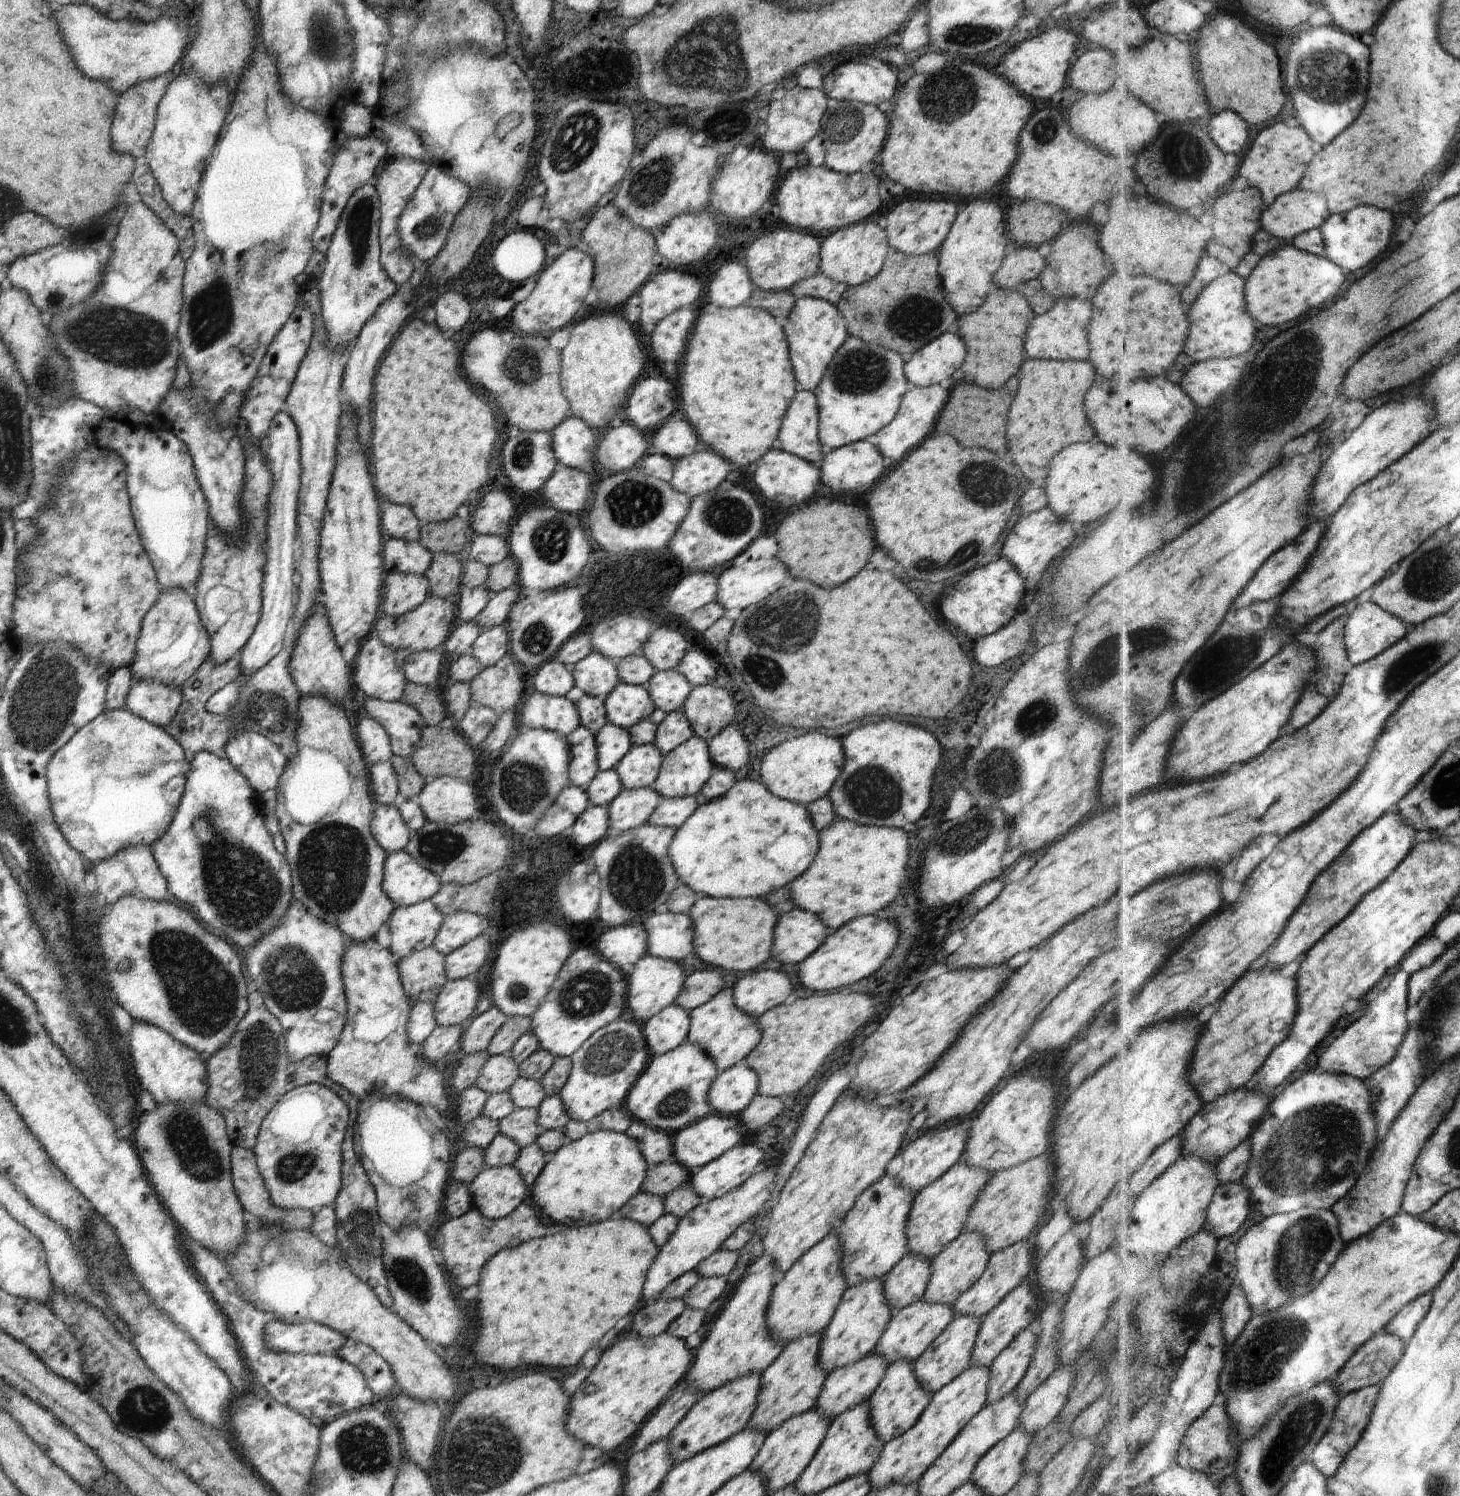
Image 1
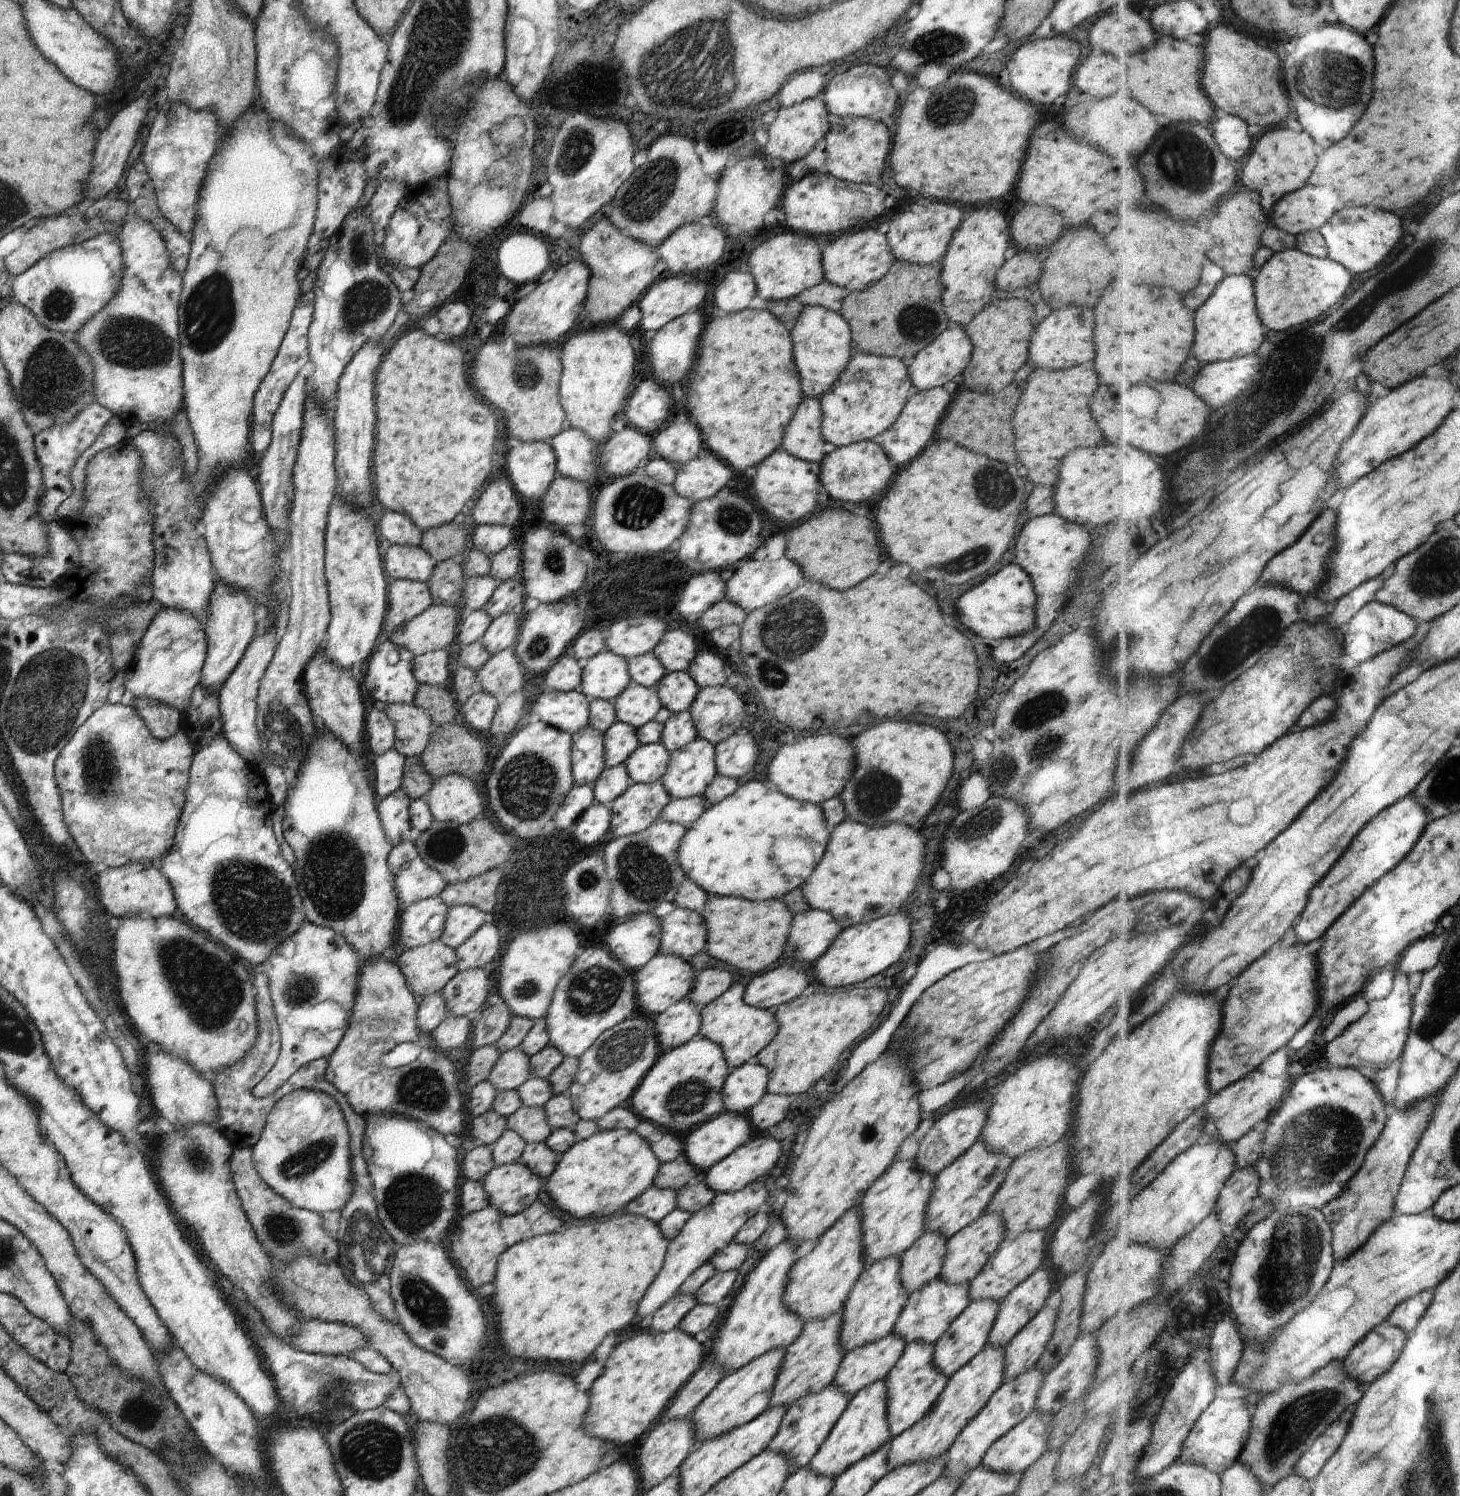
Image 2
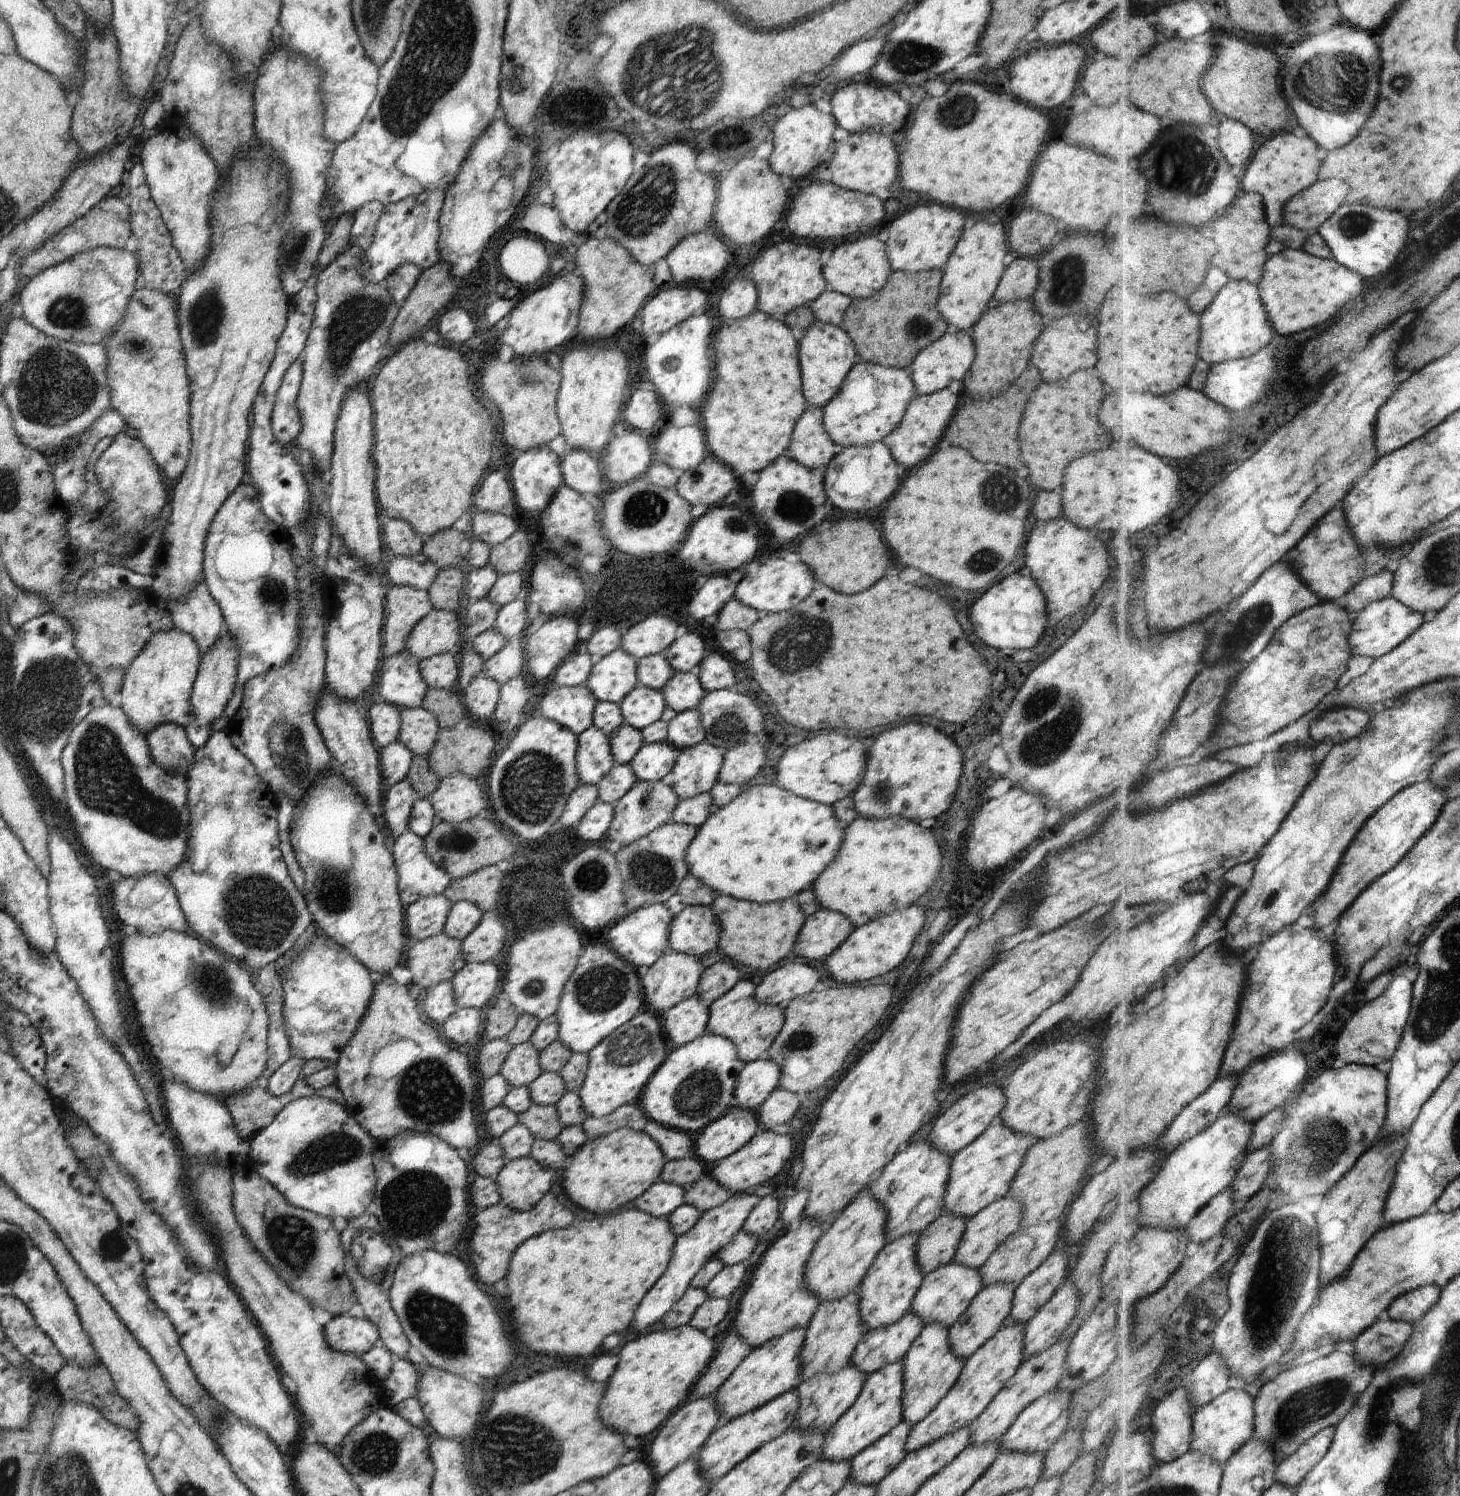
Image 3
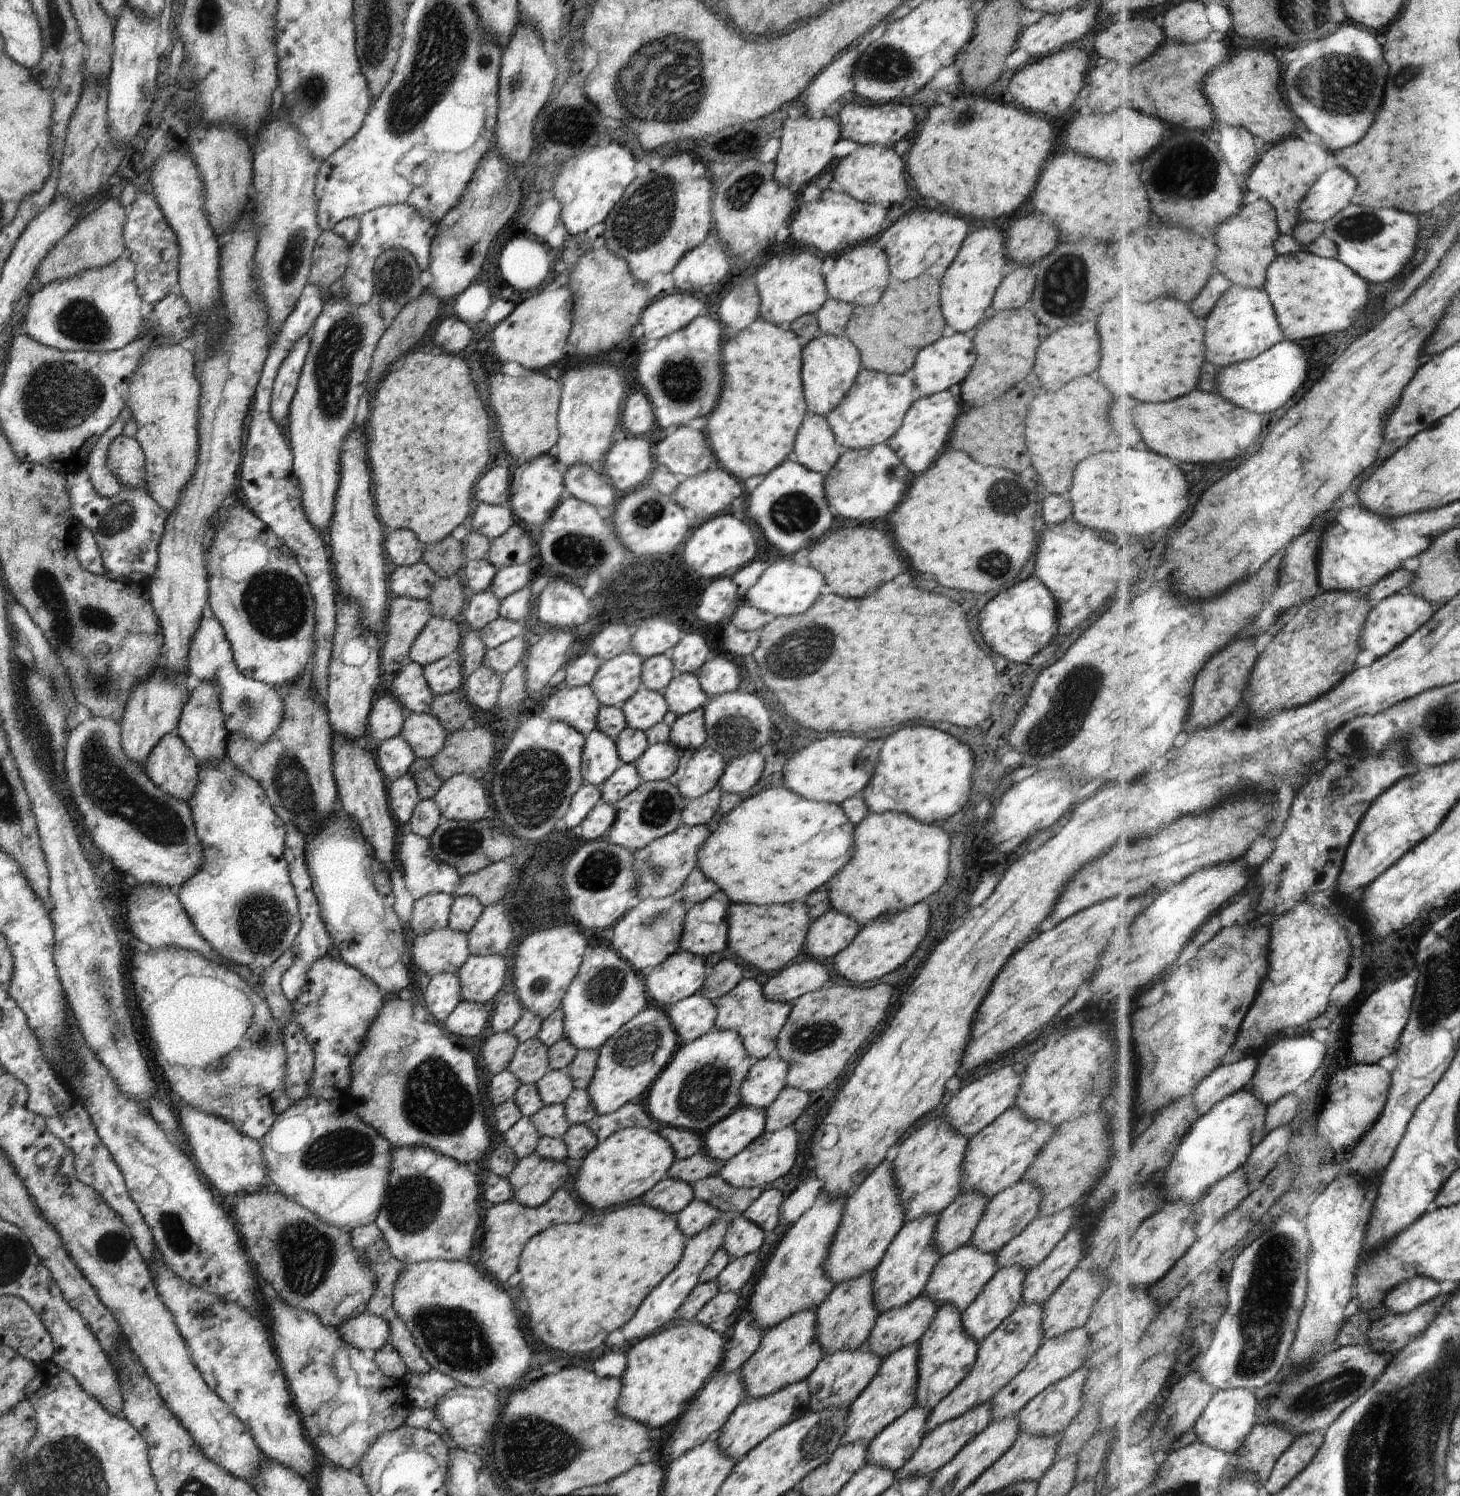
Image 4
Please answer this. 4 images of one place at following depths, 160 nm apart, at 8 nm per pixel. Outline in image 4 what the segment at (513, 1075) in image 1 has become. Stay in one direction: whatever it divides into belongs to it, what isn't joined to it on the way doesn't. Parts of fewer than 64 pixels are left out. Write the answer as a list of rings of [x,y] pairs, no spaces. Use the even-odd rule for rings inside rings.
[[[538,1038],[519,1043],[508,1068],[522,1085],[536,1084],[548,1071],[548,1047]]]

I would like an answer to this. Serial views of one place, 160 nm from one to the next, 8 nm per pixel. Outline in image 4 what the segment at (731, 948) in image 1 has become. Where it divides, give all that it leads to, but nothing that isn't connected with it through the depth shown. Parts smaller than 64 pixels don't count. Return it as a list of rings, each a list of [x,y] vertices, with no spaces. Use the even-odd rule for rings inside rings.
[[[794,901],[763,907],[730,902],[728,912],[729,946],[737,956],[750,962],[752,966],[766,972],[782,970],[788,962],[792,962],[798,954],[803,952],[807,932],[812,922],[806,903]]]

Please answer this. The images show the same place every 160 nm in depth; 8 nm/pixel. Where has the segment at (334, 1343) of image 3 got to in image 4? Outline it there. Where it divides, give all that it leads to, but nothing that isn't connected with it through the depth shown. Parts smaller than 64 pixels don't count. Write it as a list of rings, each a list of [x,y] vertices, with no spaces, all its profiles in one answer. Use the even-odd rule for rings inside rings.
[[[362,1313],[346,1318],[337,1327],[342,1340],[361,1351],[377,1351],[389,1342],[388,1323],[372,1313]]]

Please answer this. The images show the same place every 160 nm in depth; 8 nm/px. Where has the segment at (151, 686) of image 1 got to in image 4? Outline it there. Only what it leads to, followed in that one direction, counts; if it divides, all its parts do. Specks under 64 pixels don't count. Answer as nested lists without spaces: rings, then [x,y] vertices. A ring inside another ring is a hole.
[[[168,733],[150,751],[143,767],[158,788],[188,802],[198,784],[199,765],[184,741]]]

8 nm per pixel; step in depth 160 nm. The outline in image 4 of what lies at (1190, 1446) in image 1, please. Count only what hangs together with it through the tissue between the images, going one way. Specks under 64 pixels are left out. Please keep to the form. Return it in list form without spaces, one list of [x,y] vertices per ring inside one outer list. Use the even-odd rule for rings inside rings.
[[[1247,1388],[1222,1389],[1208,1405],[1202,1418],[1196,1423],[1199,1440],[1221,1451],[1237,1454],[1259,1422],[1260,1402]]]

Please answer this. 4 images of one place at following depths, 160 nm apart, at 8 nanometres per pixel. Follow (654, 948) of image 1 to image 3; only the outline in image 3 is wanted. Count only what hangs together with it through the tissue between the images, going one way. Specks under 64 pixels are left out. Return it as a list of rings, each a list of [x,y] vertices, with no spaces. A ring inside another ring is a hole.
[[[686,905],[669,926],[670,951],[702,957],[718,948],[719,931],[711,906]]]

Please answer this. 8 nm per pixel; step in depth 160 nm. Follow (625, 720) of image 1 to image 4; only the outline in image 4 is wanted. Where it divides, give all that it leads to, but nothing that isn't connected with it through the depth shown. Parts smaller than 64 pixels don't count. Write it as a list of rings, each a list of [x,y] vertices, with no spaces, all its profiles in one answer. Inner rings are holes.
[[[644,686],[619,707],[624,713],[627,726],[642,732],[662,721],[669,711],[666,699],[659,692]]]

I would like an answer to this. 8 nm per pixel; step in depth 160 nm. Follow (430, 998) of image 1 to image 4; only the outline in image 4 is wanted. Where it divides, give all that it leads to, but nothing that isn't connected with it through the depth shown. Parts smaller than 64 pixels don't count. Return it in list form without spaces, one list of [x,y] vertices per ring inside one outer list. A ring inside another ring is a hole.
[[[450,927],[430,931],[423,935],[416,935],[412,944],[412,960],[414,967],[420,969],[428,977],[442,973],[456,975],[458,969],[468,960],[470,956],[467,933],[453,931]]]

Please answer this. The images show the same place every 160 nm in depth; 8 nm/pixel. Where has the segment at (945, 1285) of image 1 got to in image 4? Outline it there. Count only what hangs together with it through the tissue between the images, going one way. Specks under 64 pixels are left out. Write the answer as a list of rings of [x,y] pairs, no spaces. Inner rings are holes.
[[[1020,1180],[999,1192],[987,1202],[985,1211],[972,1233],[969,1244],[985,1253],[997,1253],[1007,1242],[1021,1233],[1031,1220],[1038,1216],[1040,1200],[1042,1200],[1041,1190],[1024,1180]]]

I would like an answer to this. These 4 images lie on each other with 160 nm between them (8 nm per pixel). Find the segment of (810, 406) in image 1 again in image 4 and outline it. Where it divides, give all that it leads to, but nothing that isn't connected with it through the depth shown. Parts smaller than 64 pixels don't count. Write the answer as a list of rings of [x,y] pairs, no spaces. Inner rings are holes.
[[[808,412],[797,432],[788,461],[796,461],[824,477],[848,449],[836,442],[826,416]]]

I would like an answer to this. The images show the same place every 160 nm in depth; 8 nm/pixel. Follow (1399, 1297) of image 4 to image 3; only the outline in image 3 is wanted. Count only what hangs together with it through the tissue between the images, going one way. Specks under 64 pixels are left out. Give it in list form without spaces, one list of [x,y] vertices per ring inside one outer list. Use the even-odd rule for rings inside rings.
[[[1426,1285],[1415,1291],[1406,1293],[1389,1308],[1390,1317],[1397,1321],[1410,1321],[1418,1324],[1425,1318],[1424,1314],[1430,1312],[1443,1295],[1440,1285]]]

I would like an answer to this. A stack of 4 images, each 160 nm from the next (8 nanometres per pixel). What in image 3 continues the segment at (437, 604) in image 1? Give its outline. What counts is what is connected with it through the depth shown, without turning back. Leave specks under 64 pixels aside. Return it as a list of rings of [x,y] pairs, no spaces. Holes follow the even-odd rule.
[[[432,609],[406,639],[405,648],[419,661],[434,655],[449,653],[464,638],[458,629],[457,616],[452,611]]]

